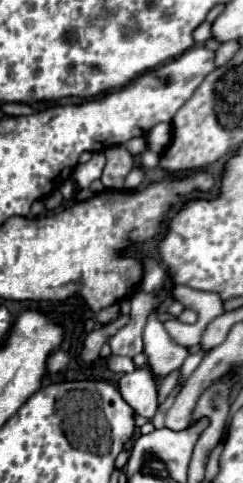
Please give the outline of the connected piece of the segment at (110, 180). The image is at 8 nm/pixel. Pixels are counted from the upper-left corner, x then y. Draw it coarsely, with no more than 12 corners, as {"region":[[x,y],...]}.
{"region":[[121,147],[105,151],[107,165],[101,183],[123,189],[127,173],[135,167],[133,155]]}

